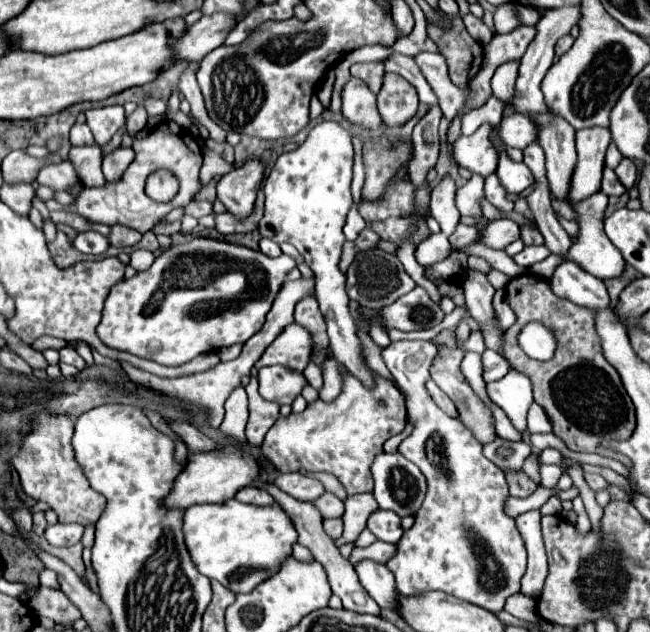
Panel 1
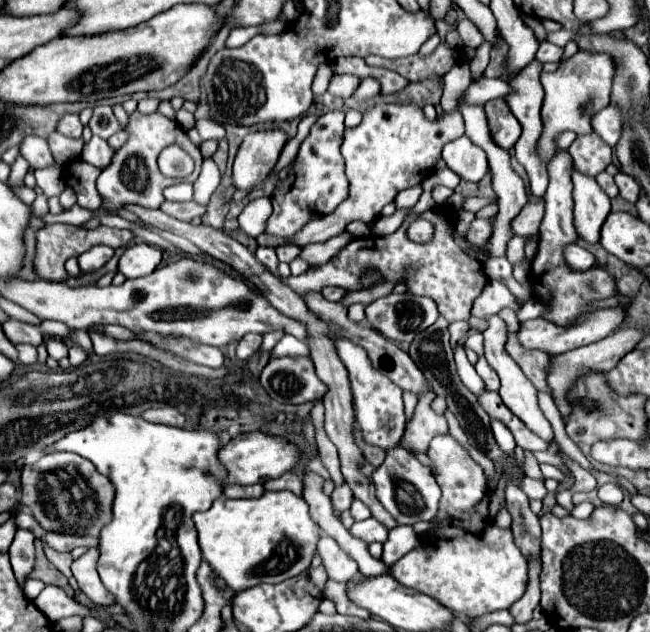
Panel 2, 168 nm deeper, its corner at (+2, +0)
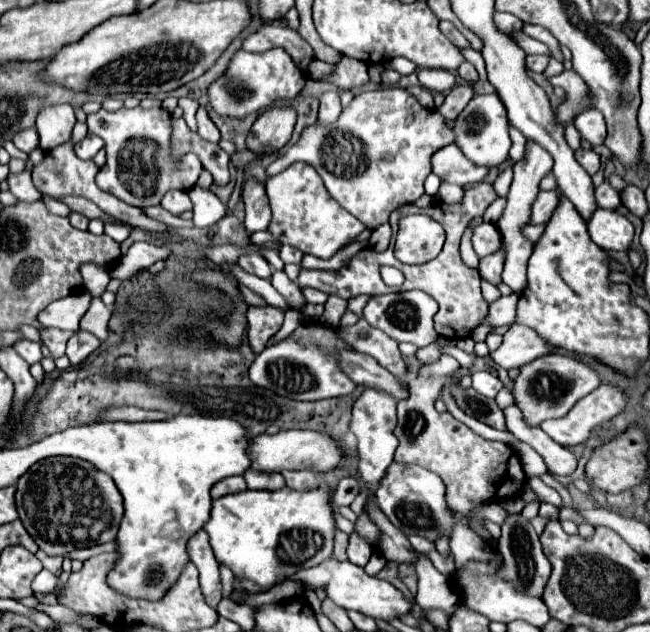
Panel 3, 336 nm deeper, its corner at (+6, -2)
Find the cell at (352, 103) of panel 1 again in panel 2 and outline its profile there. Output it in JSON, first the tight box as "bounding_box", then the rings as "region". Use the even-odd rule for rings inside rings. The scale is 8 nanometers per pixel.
{"bounding_box":[355,77,381,101],"region":[[[365,77],[363,81],[361,81],[361,85],[359,85],[359,89],[355,91],[355,99],[359,99],[359,101],[365,101],[365,99],[369,99],[369,97],[373,97],[373,95],[377,95],[381,91],[381,85],[379,85],[379,81],[377,79],[373,79],[373,77]]]}

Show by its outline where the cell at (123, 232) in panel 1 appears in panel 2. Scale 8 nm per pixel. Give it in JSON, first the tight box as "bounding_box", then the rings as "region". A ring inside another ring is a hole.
{"bounding_box":[33,223,133,281],"region":[[[53,223],[53,225],[43,225],[37,231],[37,253],[33,259],[33,271],[39,279],[49,279],[49,281],[67,281],[67,271],[63,269],[65,261],[69,257],[79,257],[81,253],[89,251],[95,245],[109,245],[111,249],[125,247],[133,239],[131,231],[125,229],[111,229],[111,227],[97,227],[97,229],[83,229],[83,227],[73,227],[65,223]]]}

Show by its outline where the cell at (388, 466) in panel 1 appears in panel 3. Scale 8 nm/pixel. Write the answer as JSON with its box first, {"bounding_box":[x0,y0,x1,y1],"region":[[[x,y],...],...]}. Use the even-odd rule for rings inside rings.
{"bounding_box":[375,461,451,541],"region":[[[393,461],[379,481],[379,487],[375,491],[379,509],[389,517],[389,521],[399,527],[405,535],[421,535],[431,541],[437,541],[439,535],[451,531],[445,531],[449,527],[449,515],[447,515],[447,503],[445,503],[445,485],[441,479],[417,465],[405,465]]]}

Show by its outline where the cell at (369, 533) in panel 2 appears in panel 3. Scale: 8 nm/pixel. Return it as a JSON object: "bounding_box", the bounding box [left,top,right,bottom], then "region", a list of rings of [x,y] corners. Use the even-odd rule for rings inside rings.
{"bounding_box":[347,531,373,567],"region":[[[353,531],[349,537],[349,545],[347,545],[347,559],[359,567],[365,567],[371,553],[373,553],[373,549],[371,549],[369,539],[359,535],[357,531]]]}

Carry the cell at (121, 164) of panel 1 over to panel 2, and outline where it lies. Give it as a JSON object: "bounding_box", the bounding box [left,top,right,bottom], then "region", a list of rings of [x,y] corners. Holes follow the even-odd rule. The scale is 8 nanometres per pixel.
{"bounding_box":[81,135,115,169],"region":[[[93,135],[91,141],[85,143],[85,147],[81,151],[81,159],[85,159],[87,163],[91,163],[91,165],[95,165],[99,169],[105,169],[111,163],[113,153],[115,151],[109,147],[109,143],[105,139]]]}

